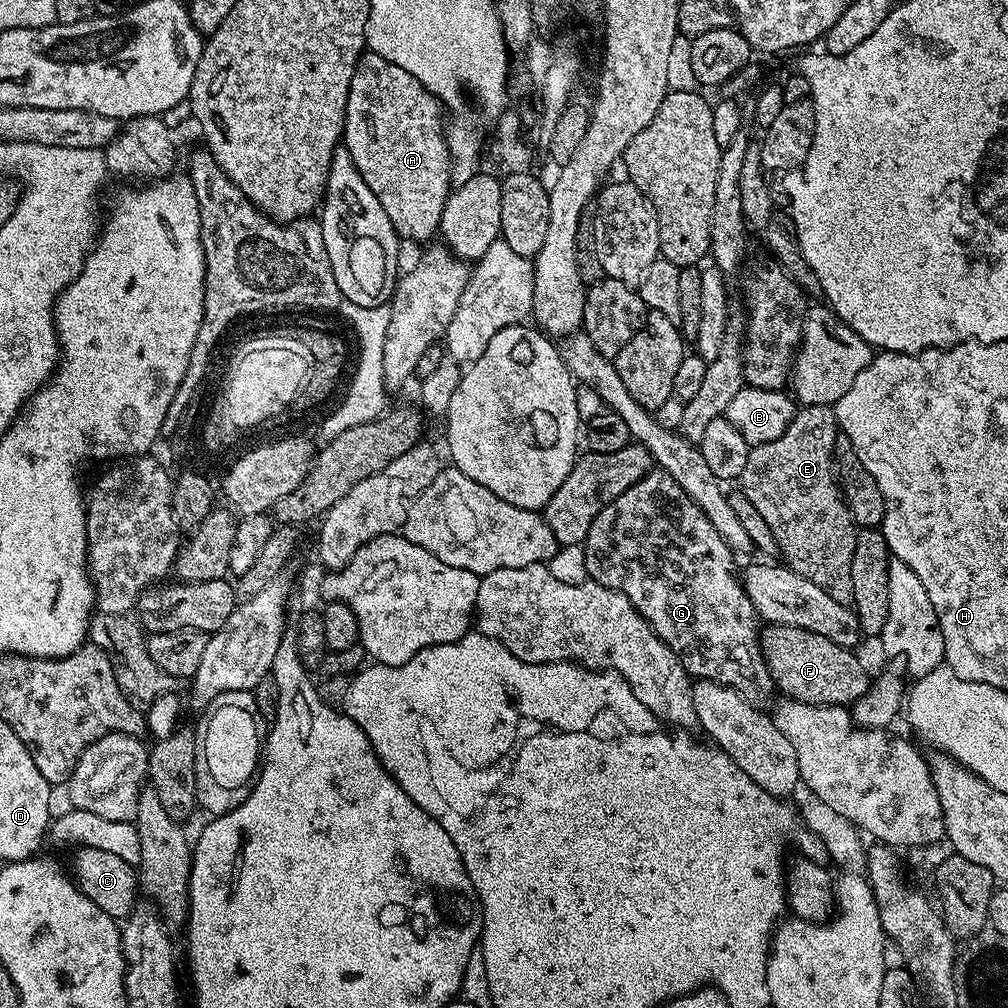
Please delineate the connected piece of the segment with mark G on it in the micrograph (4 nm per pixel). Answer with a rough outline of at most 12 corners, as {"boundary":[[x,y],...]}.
{"boundary":[[653,470],[596,515],[589,577],[689,677],[769,679],[710,518]]}

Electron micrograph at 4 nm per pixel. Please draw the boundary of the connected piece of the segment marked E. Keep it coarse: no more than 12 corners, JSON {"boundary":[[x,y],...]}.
{"boundary":[[835,407],[749,447],[738,488],[783,563],[851,605]]}

